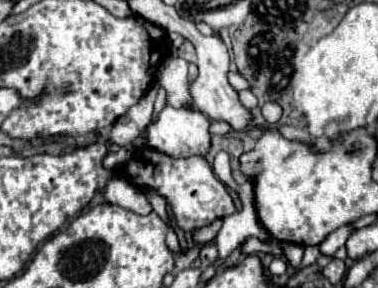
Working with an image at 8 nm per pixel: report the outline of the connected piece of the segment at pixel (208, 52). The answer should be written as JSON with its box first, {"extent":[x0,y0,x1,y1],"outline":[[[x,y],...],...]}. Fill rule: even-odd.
{"extent":[190,36,252,132],"outline":[[[200,36],[200,44],[196,46],[196,54],[198,54],[198,78],[194,82],[190,82],[190,96],[196,104],[198,110],[202,110],[204,114],[210,116],[210,120],[220,120],[230,124],[232,130],[238,132],[246,132],[246,128],[252,124],[252,114],[248,108],[242,106],[238,92],[230,86],[228,82],[228,48],[224,46],[224,42],[216,36]]]}

